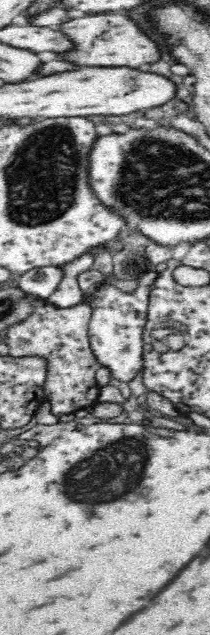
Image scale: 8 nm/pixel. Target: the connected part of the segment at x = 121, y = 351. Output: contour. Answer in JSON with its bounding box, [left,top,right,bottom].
[90,271,160,383]

